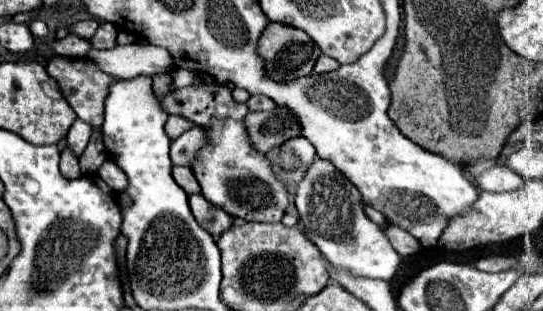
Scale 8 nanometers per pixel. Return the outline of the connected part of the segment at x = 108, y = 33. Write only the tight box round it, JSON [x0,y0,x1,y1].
[91,22,117,50]

